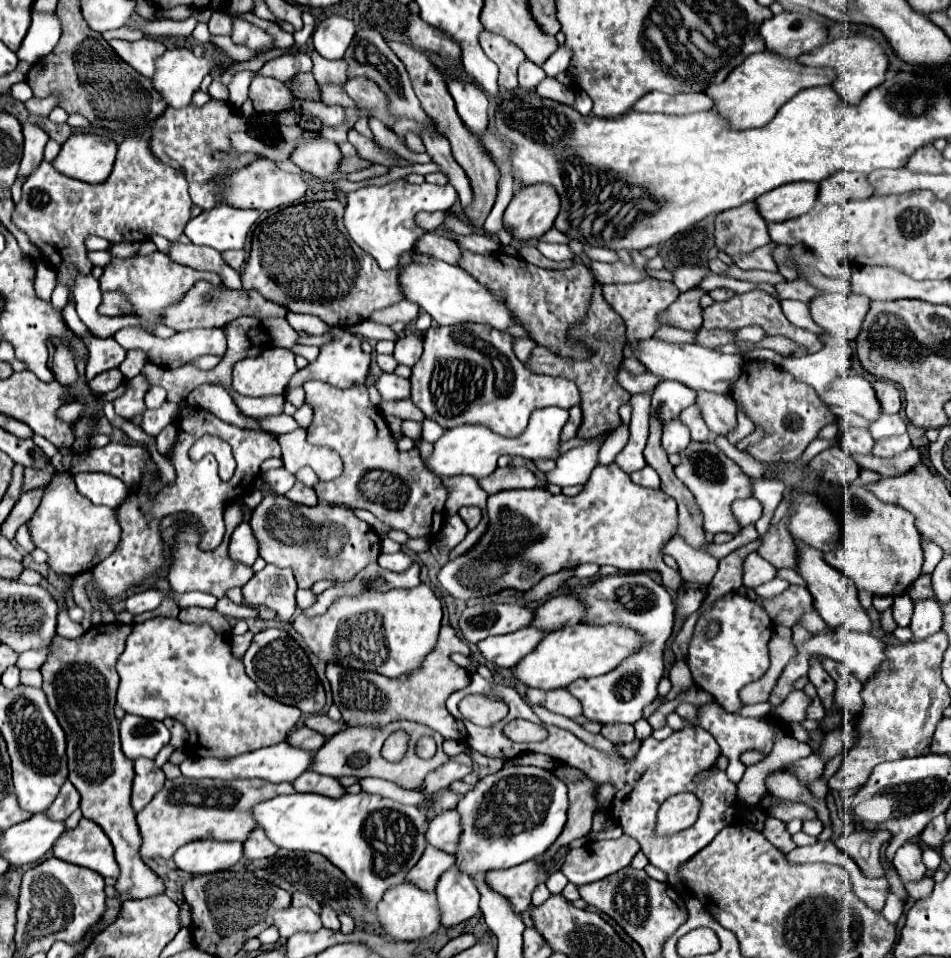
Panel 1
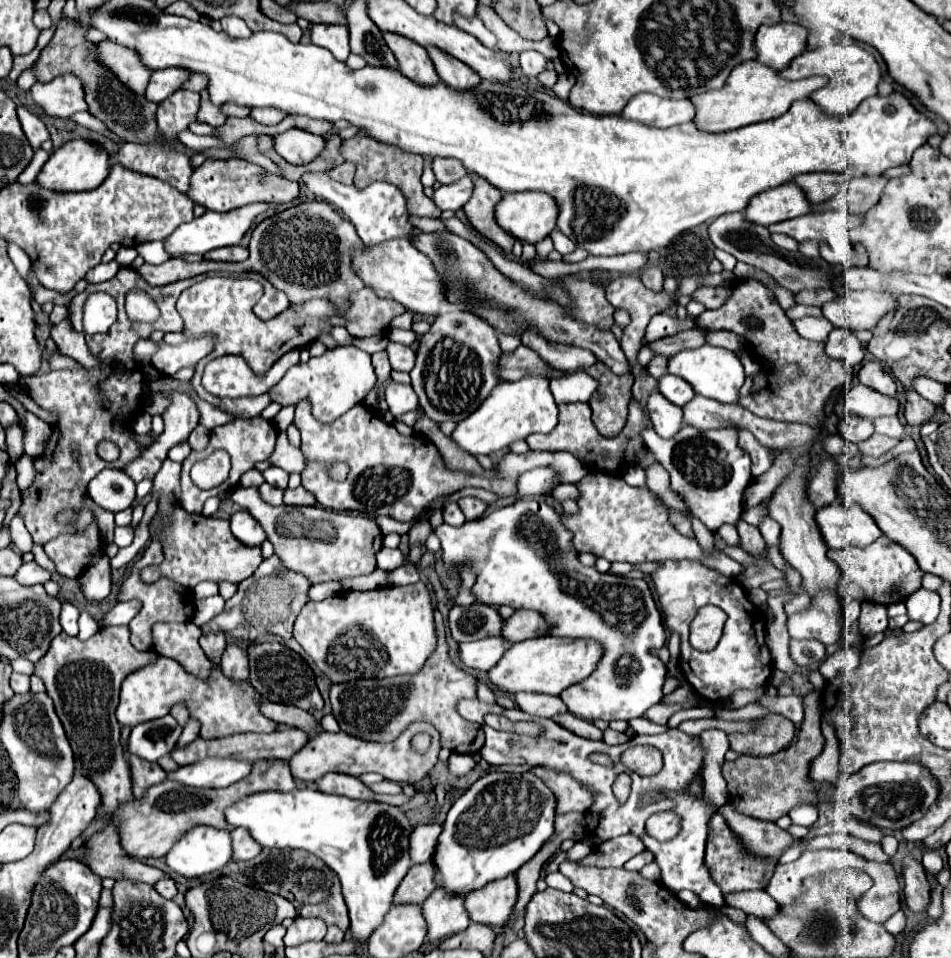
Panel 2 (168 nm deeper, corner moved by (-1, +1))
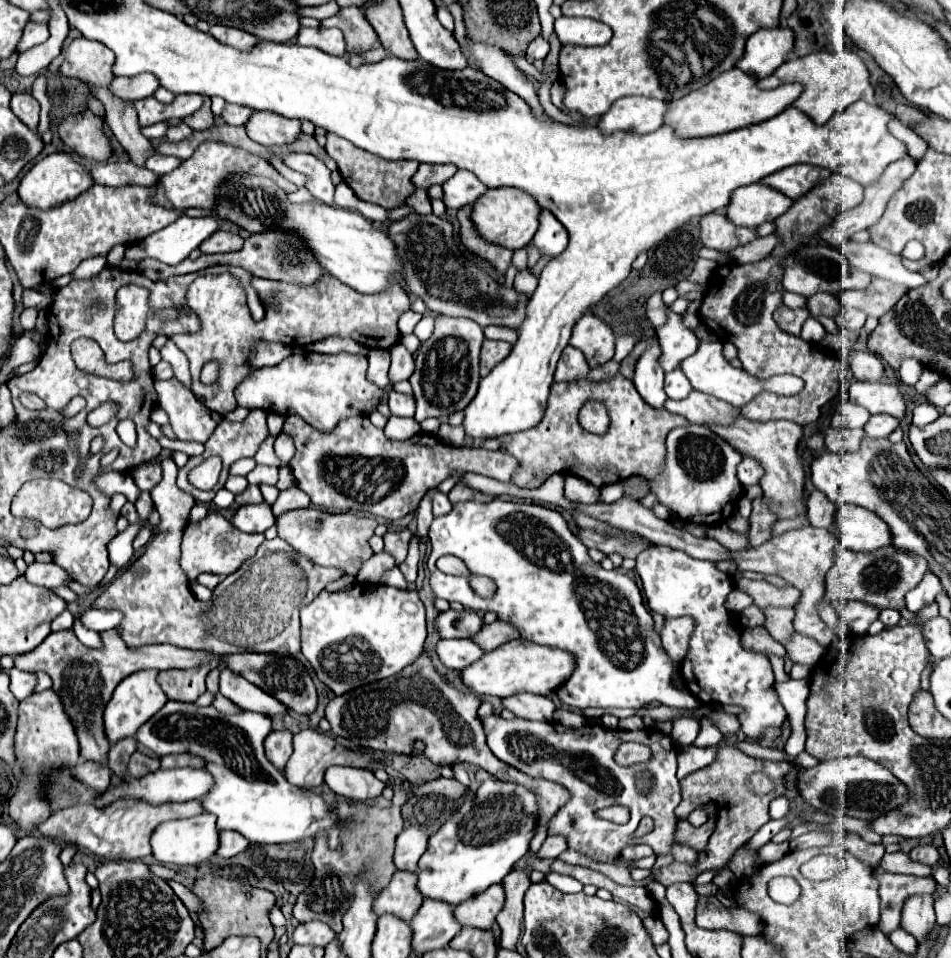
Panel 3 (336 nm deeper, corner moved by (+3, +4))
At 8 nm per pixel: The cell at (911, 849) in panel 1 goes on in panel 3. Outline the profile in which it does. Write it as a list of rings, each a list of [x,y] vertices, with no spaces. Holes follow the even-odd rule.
[[[917,894],[905,900],[901,912],[901,926],[909,930],[917,940],[923,940],[935,924],[933,912],[933,896],[931,894]]]

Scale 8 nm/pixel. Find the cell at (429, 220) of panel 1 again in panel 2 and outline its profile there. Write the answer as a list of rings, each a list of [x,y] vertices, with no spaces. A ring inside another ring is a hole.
[[[357,133],[353,139],[347,139],[341,143],[341,155],[345,161],[355,163],[355,187],[367,187],[375,181],[387,181],[391,185],[401,187],[401,193],[405,193],[407,205],[409,205],[409,213],[411,215],[419,215],[419,217],[431,217],[437,219],[441,215],[441,211],[437,209],[437,205],[433,205],[433,201],[423,193],[423,185],[421,185],[421,173],[423,173],[423,157],[421,155],[413,155],[413,153],[405,153],[401,149],[395,149],[393,145],[385,145],[385,143],[377,143],[375,139],[369,139],[361,133]]]

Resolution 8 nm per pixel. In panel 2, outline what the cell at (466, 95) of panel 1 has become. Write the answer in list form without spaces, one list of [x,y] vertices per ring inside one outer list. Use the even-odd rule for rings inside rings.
[[[433,45],[427,49],[429,57],[435,65],[437,75],[441,77],[441,81],[445,81],[449,87],[463,91],[463,89],[471,89],[473,85],[477,85],[481,81],[481,77],[477,73],[473,73],[473,69],[469,69],[467,65],[463,65],[461,61],[449,57],[449,53],[435,49]]]

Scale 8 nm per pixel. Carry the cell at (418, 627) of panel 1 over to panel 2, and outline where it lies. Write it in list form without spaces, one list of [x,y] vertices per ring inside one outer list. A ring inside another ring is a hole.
[[[421,581],[405,587],[341,591],[323,601],[309,601],[295,621],[293,637],[331,683],[355,681],[361,675],[385,679],[417,673],[437,643],[431,595]]]

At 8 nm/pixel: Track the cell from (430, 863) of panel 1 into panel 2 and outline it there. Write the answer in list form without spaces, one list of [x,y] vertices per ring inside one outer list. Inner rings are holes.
[[[421,863],[421,865],[413,865],[409,869],[409,873],[403,877],[401,885],[397,887],[397,893],[393,897],[395,905],[405,905],[405,903],[413,903],[413,905],[423,905],[423,901],[435,891],[435,883],[433,883],[433,863]]]

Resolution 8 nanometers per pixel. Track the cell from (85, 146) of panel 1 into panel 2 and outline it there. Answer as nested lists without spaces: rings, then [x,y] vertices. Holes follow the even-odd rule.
[[[77,139],[77,141],[69,141],[65,145],[61,145],[57,151],[53,151],[53,155],[49,155],[47,163],[43,165],[43,169],[37,175],[37,183],[45,189],[53,189],[53,191],[91,191],[97,189],[109,175],[109,155],[103,147],[85,141],[85,139]]]

